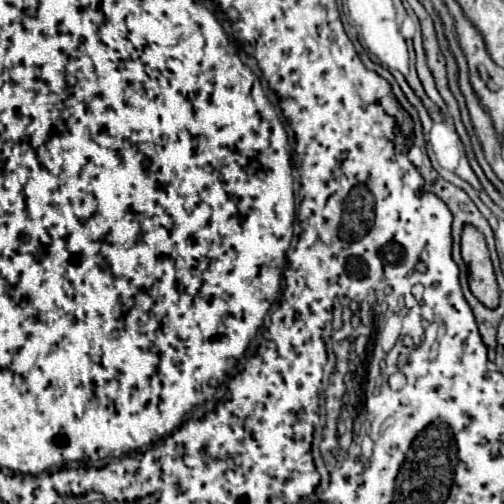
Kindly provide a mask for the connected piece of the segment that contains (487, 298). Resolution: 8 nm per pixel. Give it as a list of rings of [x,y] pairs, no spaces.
[[[464,225],[462,259],[470,267],[470,291],[474,293],[474,297],[480,303],[488,305],[488,309],[496,309],[496,305],[500,303],[500,291],[496,285],[494,267],[484,235],[472,225]]]

